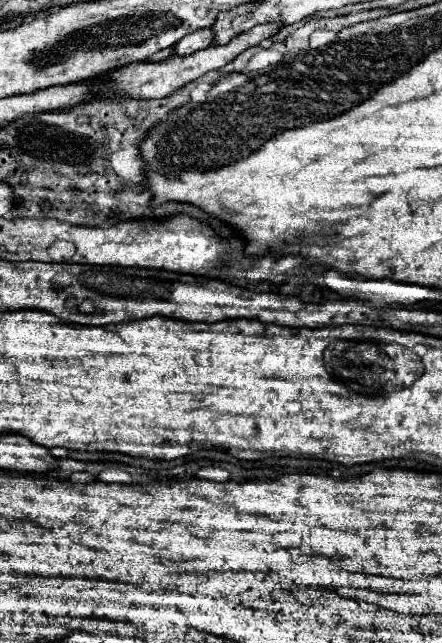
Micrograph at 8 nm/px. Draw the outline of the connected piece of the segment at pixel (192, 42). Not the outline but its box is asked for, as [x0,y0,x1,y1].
[175,28,213,56]

